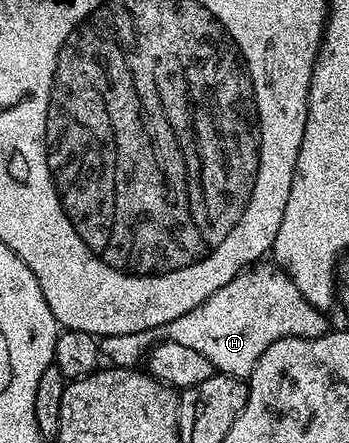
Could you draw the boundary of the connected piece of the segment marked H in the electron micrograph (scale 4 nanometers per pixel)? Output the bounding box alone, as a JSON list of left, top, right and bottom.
[157,260,328,380]

